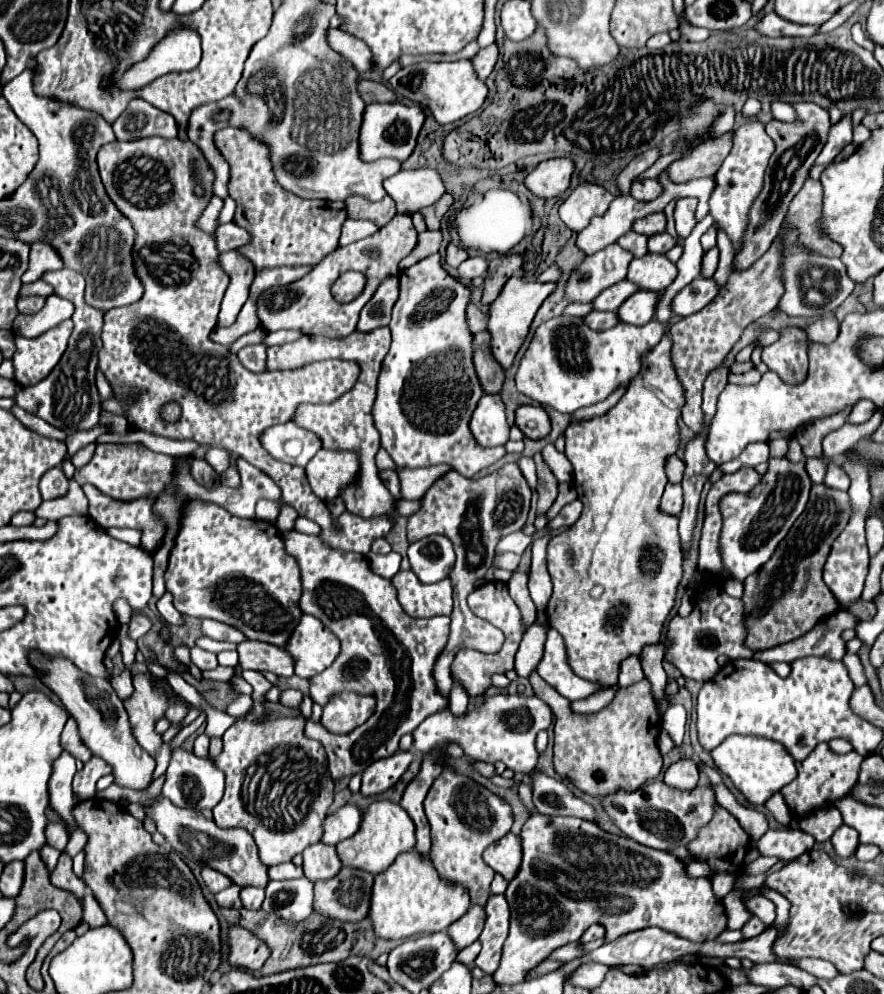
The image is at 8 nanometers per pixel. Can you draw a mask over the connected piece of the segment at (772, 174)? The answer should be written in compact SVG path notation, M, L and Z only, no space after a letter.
M798 103L798 105L794 105L794 109L800 117L798 123L780 123L780 121L772 119L766 125L766 133L772 137L776 149L768 163L768 171L764 173L764 187L762 187L760 195L754 199L750 213L748 213L748 227L742 237L742 249L734 257L736 271L748 269L756 259L760 259L768 251L768 247L772 245L774 237L778 235L778 231L784 223L784 217L786 217L792 197L804 185L804 175L808 175L808 171L812 169L816 157L820 155L820 151L826 143L828 127L832 125L828 111L816 103Z

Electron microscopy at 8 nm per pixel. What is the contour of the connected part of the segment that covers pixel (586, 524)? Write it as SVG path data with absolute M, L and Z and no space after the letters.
M664 335L662 341L652 347L650 351L646 351L646 355L642 355L642 369L638 371L638 375L630 381L628 391L624 393L624 397L604 415L600 417L592 417L586 421L576 421L570 423L564 431L564 439L566 439L566 451L564 455L568 457L568 461L574 467L574 487L578 491L578 499L582 501L584 509L580 519L568 527L568 531L556 535L550 539L548 543L548 573L552 577L552 585L554 585L554 593L548 601L546 607L546 615L550 619L550 625L556 627L556 631L564 637L566 641L566 649L568 649L568 663L572 667L572 671L586 679L586 681L598 681L603 687L610 687L618 683L618 673L620 673L620 663L624 659L628 659L630 655L640 655L642 649L646 645L656 645L660 643L660 635L664 629L664 621L668 619L672 607L674 607L674 599L676 599L676 589L680 585L682 579L682 551L680 551L680 539L678 539L678 517L674 515L666 515L660 511L660 499L664 493L664 487L668 483L666 471L664 471L664 463L670 455L676 455L678 447L680 447L680 437L678 437L678 415L684 407L684 387L676 375L674 363L672 363L672 339L670 335Z

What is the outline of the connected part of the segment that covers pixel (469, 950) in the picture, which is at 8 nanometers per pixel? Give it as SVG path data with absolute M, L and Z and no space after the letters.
M477 940L476 943L472 943L470 947L466 947L466 949L462 949L460 953L458 953L458 963L462 963L462 965L466 965L470 971L474 969L474 959L476 959L476 955L480 953L481 943Z

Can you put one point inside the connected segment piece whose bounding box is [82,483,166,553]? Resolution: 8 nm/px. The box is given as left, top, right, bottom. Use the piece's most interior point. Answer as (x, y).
(139, 514)

